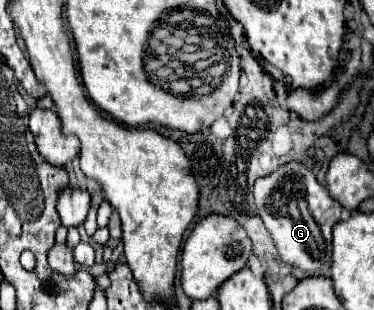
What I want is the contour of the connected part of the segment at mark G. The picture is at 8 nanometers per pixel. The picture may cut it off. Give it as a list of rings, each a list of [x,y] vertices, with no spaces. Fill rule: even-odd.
[[[289,162],[271,176],[259,178],[253,188],[255,206],[269,228],[283,262],[317,274],[331,264],[331,232],[341,220],[343,206],[333,200],[329,190],[317,182],[305,164]]]

